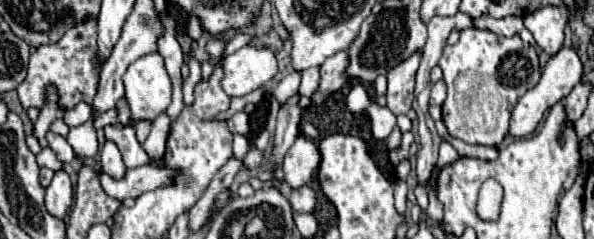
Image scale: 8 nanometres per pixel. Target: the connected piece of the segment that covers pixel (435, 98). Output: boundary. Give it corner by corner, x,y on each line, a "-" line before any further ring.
440,79
438,83
432,85
432,95
430,95
430,105
442,105
446,99
446,83

